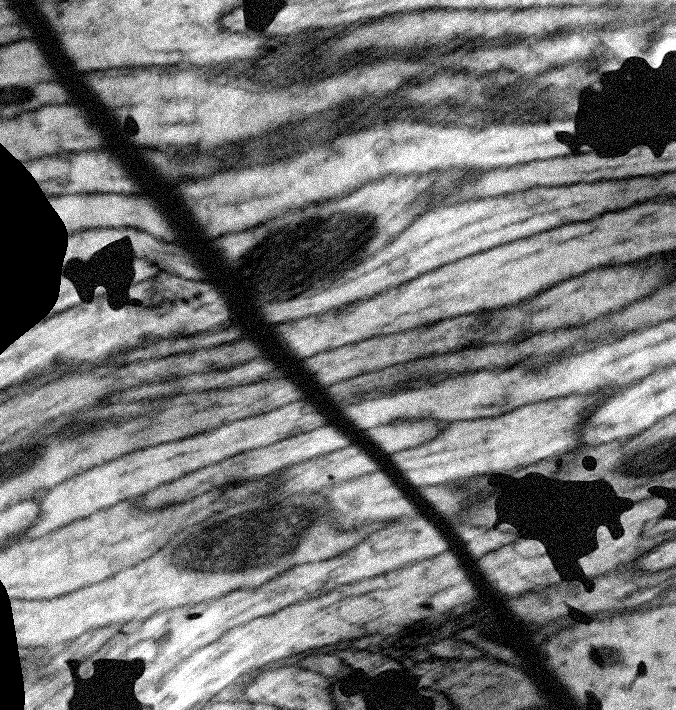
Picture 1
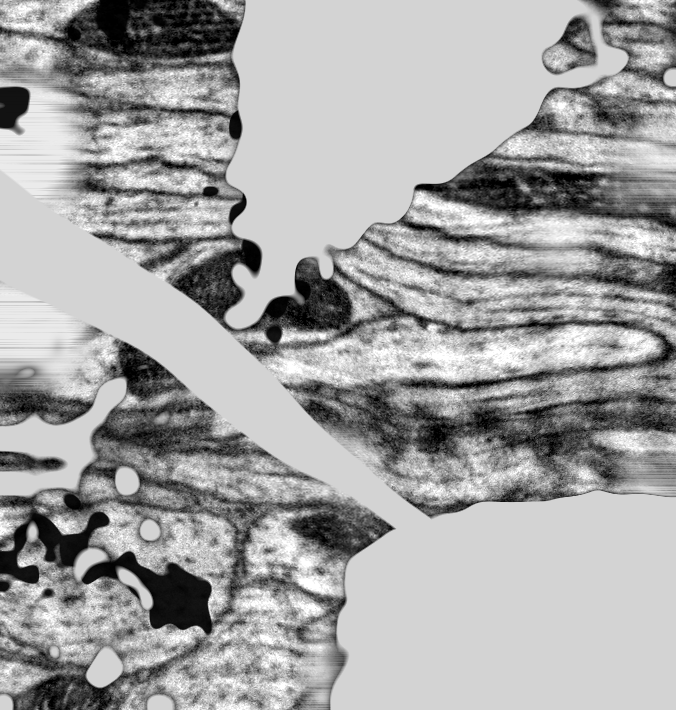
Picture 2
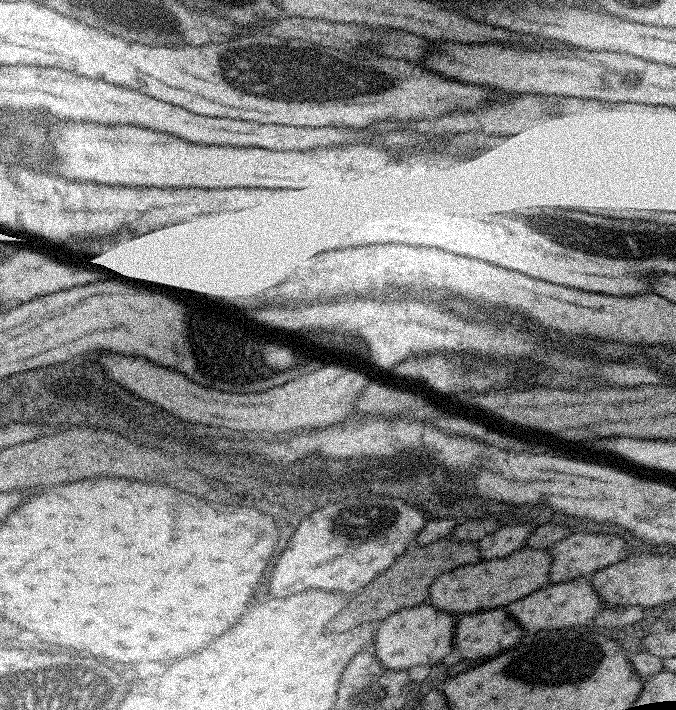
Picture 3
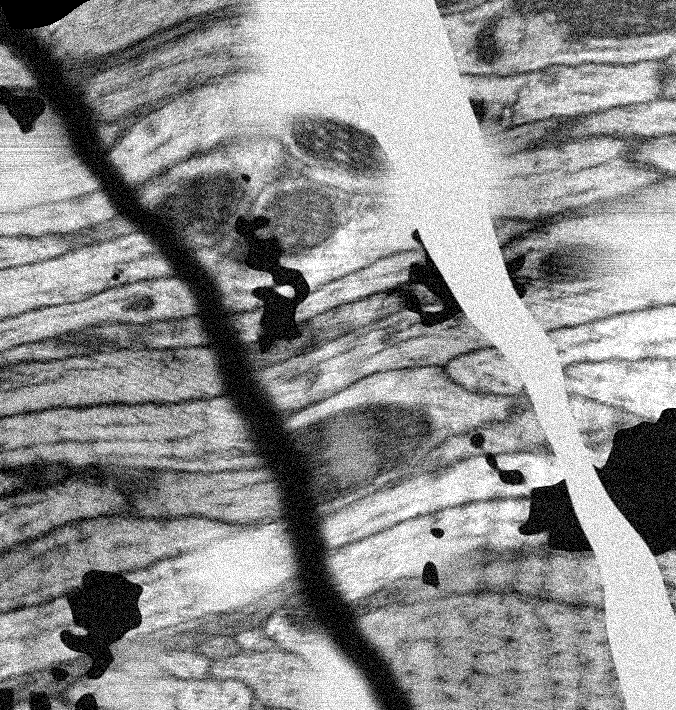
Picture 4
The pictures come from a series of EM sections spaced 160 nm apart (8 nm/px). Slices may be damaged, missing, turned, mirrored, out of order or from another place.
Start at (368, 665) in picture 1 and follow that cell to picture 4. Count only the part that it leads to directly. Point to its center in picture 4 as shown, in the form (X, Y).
(188, 666)

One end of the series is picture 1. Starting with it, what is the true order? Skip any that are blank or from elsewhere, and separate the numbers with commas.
1, 4, 3, 2

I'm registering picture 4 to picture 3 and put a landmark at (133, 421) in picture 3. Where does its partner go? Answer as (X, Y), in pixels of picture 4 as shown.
(491, 516)

